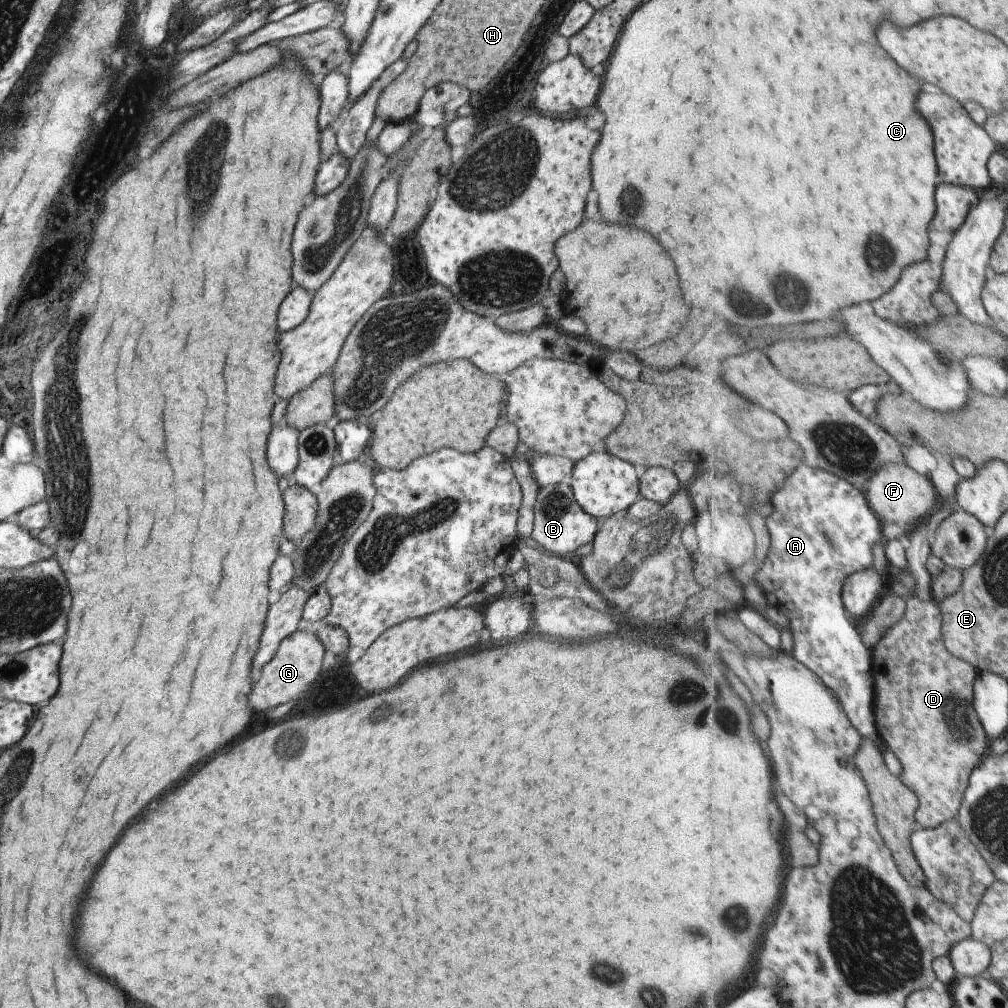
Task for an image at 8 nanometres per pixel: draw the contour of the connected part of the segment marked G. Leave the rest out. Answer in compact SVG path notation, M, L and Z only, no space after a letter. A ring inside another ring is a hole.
M298 630L281 640L275 654L260 668L260 678L253 684L249 694L249 702L255 711L267 712L279 704L289 702L301 696L317 677L321 674L321 658L325 654L325 647L316 632Z

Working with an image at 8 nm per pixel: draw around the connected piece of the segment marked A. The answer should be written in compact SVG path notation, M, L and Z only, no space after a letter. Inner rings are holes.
M801 465L787 480L784 485L780 487L779 492L776 492L771 497L773 512L767 519L768 528L771 534L771 548L769 548L769 554L765 558L765 562L762 563L762 567L754 574L754 579L760 590L764 593L763 597L768 606L778 608L783 611L791 622L791 632L794 641L794 647L792 654L799 659L807 668L815 671L815 674L822 678L826 685L830 687L839 702L842 703L842 707L847 713L847 716L851 719L851 722L858 727L858 731L862 734L863 738L871 738L877 746L883 745L884 740L879 734L877 724L877 712L875 712L875 706L877 706L877 689L875 688L875 673L874 673L874 653L873 650L869 650L865 646L865 642L861 640L861 633L855 627L855 621L849 615L846 607L846 603L843 600L843 588L846 585L846 580L851 574L863 570L863 568L869 568L873 566L873 546L877 542L882 545L887 545L887 540L883 536L883 530L881 530L882 520L875 514L873 507L870 505L866 493L859 490L854 483L849 482L845 478L829 471L823 470L819 467L811 467L809 465Z

